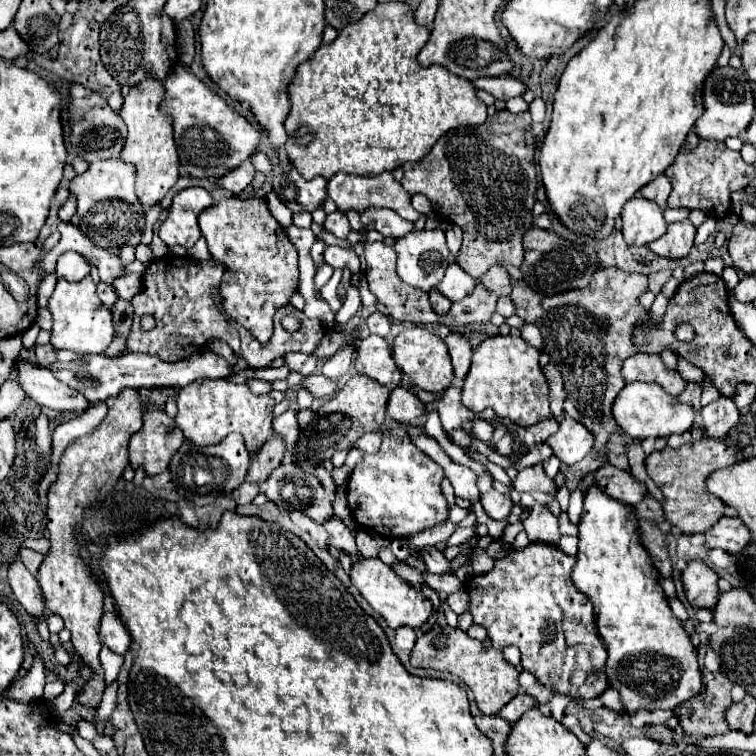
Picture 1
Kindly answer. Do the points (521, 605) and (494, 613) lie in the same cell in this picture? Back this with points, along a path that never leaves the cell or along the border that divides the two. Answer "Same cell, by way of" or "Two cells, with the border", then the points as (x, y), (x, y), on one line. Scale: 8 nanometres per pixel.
Same cell, by way of (508, 608)

